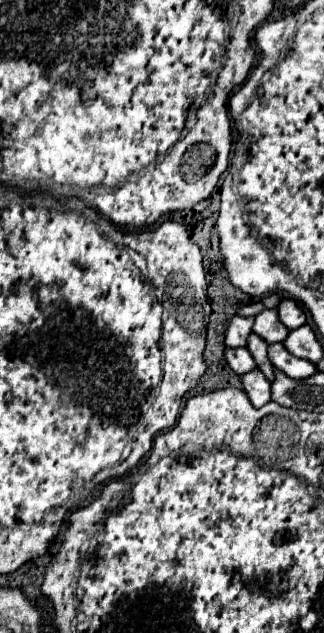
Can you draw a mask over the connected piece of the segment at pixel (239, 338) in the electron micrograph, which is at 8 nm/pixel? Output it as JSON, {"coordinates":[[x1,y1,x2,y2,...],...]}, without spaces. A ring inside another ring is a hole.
{"coordinates":[[234,316,224,332,224,344,228,348,238,348,246,344,246,338,252,332,252,318,242,318,242,316]]}

